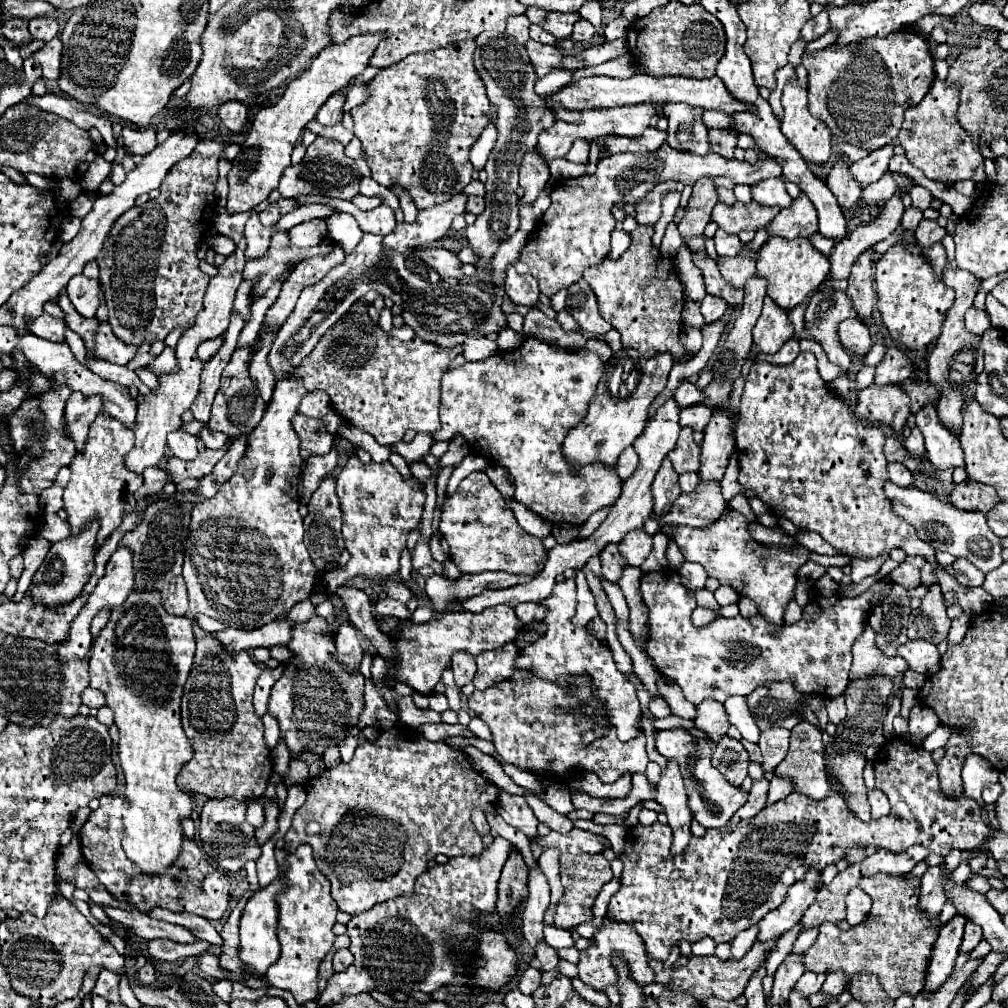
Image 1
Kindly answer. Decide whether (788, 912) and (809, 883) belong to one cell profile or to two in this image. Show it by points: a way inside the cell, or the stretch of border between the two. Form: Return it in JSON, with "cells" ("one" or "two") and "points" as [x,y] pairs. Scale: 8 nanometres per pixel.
{"cells":"one","points":[[797,898]]}

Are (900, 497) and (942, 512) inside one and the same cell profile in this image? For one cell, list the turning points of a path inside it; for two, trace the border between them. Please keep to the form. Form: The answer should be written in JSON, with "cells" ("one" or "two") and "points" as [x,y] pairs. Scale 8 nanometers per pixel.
{"cells":"one","points":[[920,502]]}

